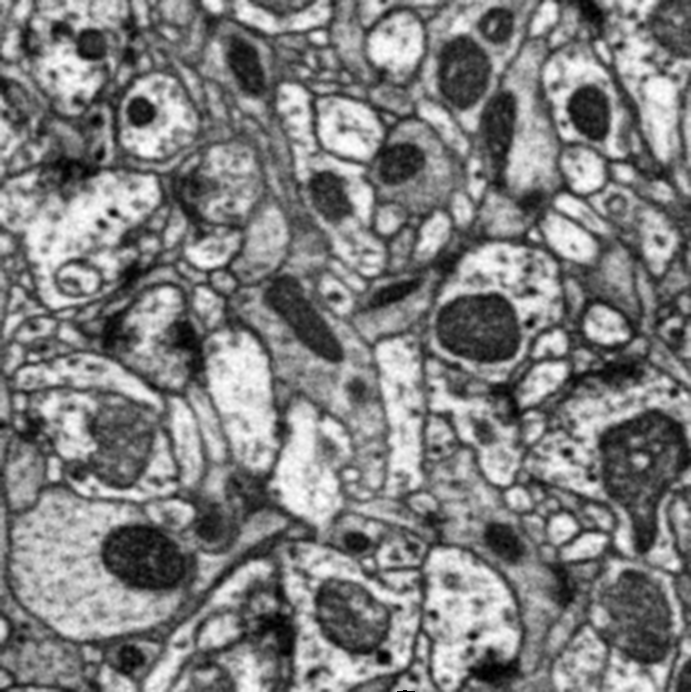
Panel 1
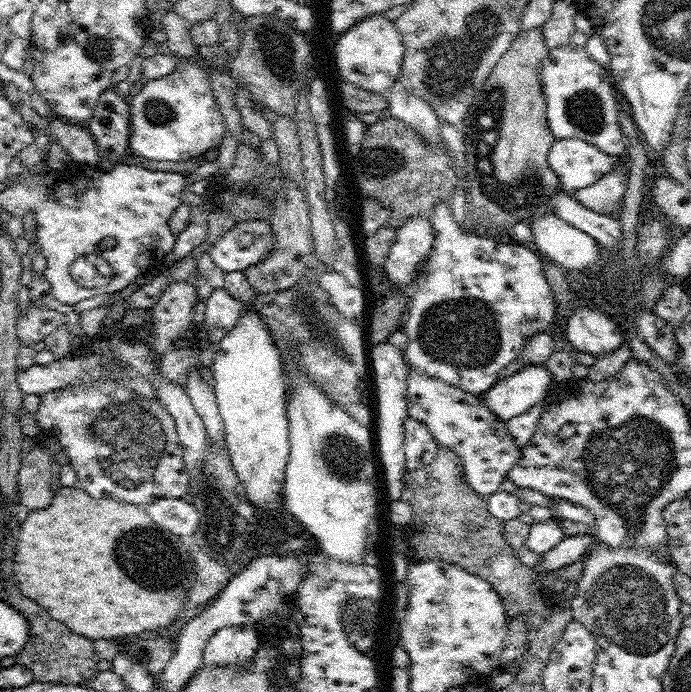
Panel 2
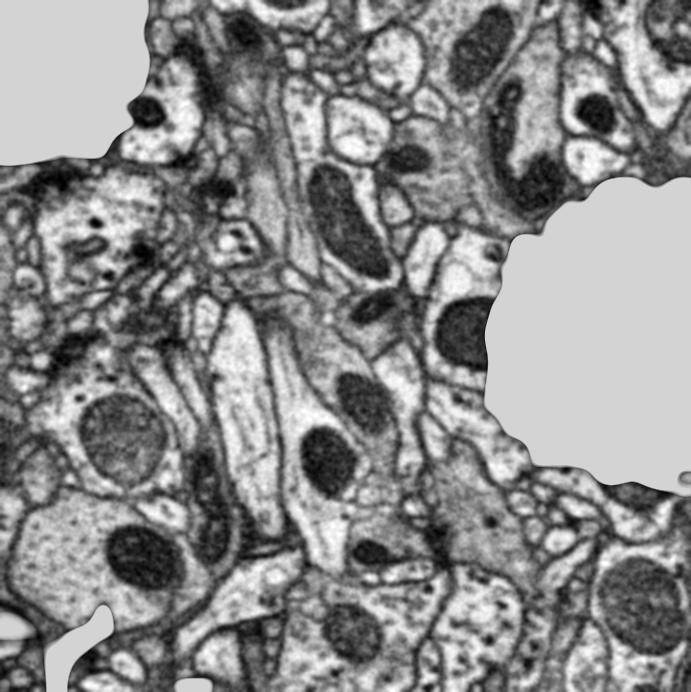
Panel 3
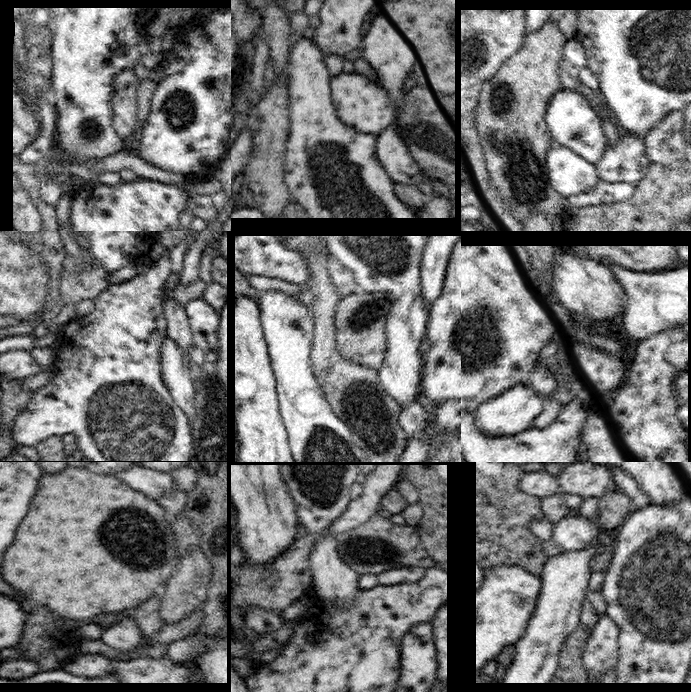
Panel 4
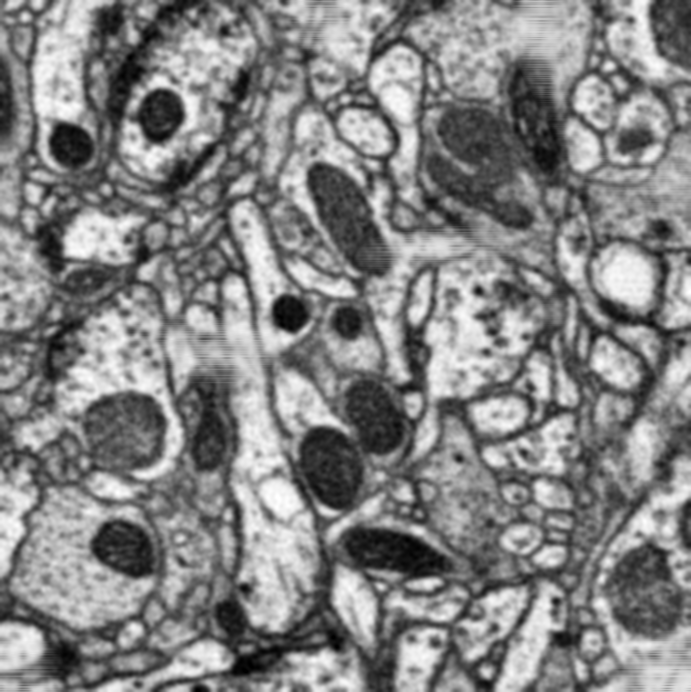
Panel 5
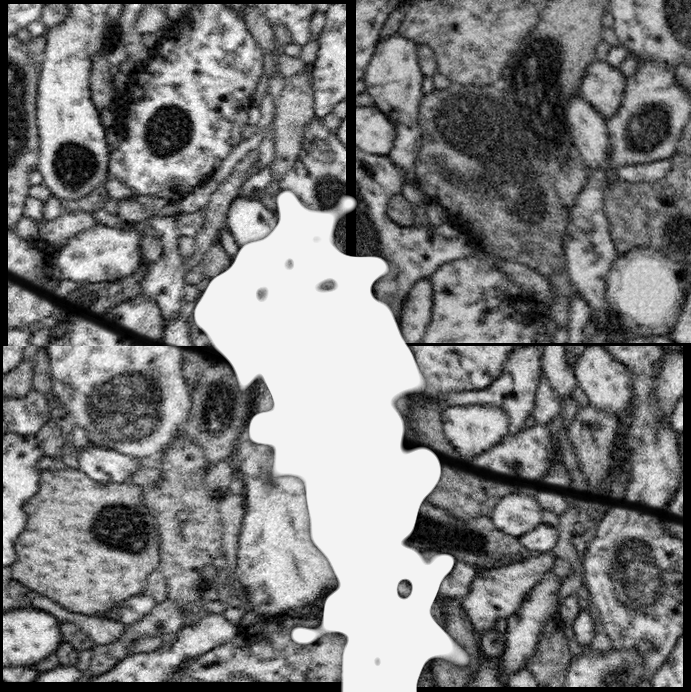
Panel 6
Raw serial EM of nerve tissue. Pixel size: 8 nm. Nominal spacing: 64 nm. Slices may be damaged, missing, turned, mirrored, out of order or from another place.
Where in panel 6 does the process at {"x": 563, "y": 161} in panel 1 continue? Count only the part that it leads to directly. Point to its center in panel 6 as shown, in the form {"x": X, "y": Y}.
{"x": 588, "y": 128}

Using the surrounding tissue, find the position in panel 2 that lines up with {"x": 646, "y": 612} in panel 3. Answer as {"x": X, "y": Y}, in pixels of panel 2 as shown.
{"x": 633, "y": 613}

